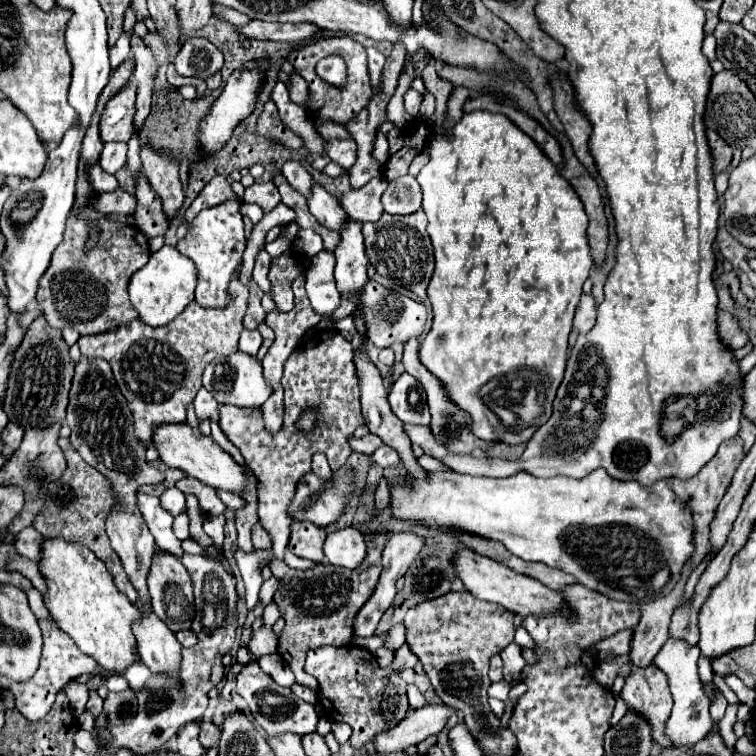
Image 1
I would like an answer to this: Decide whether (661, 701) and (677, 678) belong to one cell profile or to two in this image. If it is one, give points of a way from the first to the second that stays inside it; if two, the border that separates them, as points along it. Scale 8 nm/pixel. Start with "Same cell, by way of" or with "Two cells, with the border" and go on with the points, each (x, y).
Two cells, with the border (653, 664), (656, 665), (658, 669), (661, 669), (666, 674), (669, 690), (673, 699), (673, 707), (663, 730), (664, 737), (671, 743), (671, 746)

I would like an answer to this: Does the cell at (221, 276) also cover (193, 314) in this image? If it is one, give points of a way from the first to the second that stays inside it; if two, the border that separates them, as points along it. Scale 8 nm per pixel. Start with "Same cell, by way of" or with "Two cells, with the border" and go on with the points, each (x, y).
Two cells, with the border (195, 301), (198, 305), (211, 310), (224, 310), (226, 307), (229, 307), (231, 304), (231, 282), (235, 278), (236, 271), (240, 269)

